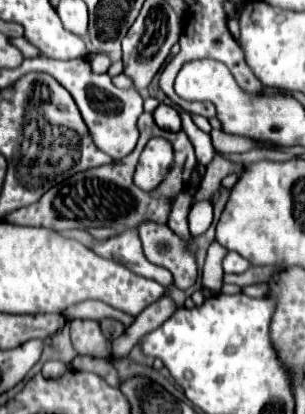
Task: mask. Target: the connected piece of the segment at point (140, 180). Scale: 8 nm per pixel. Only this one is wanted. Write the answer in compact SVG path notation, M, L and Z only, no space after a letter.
M151 138L145 150L141 152L135 170L135 184L143 190L155 190L157 184L165 180L171 168L173 168L171 142L165 138Z

